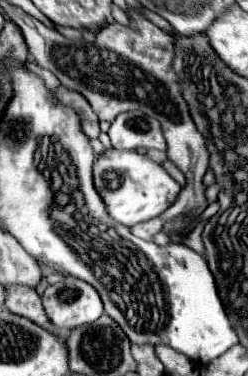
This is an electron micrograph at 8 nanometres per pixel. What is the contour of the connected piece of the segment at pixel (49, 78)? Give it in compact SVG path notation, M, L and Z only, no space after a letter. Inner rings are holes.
M28 61L26 63L27 67L31 71L37 72L37 75L39 75L43 79L47 88L49 88L50 90L55 90L55 88L61 85L58 78L52 72L47 72L43 68L36 66L34 62L33 63L29 63L29 62L31 61Z

